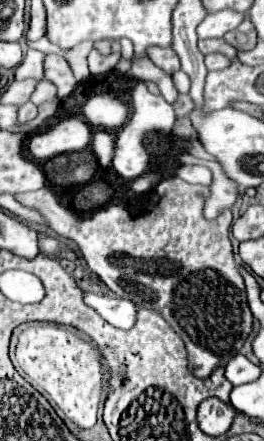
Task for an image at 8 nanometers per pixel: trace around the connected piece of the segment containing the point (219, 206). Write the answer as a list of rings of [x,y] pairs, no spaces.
[[[182,153],[178,157],[181,165],[202,164],[210,168],[213,175],[213,181],[209,185],[209,197],[205,201],[205,219],[213,221],[217,219],[223,211],[227,211],[227,207],[231,209],[237,201],[237,191],[235,185],[231,181],[227,181],[223,168],[212,160],[197,160],[188,153]]]

